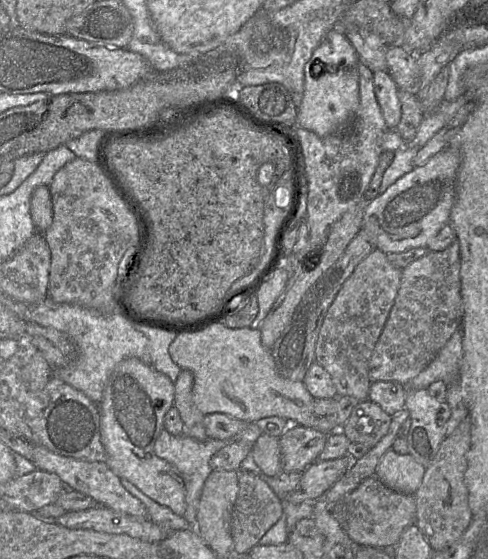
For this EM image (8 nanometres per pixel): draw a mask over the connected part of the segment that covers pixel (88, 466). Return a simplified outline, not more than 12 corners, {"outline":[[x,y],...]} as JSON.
{"outline":[[33,445],[36,470],[58,475],[97,505],[148,518],[105,462]]}

